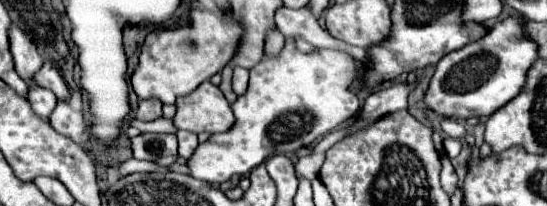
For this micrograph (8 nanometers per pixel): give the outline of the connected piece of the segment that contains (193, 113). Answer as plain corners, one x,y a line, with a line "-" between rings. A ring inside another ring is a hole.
205,81
193,93
177,99
179,111
173,117
177,129
191,133
225,133
235,123
233,111
219,87

